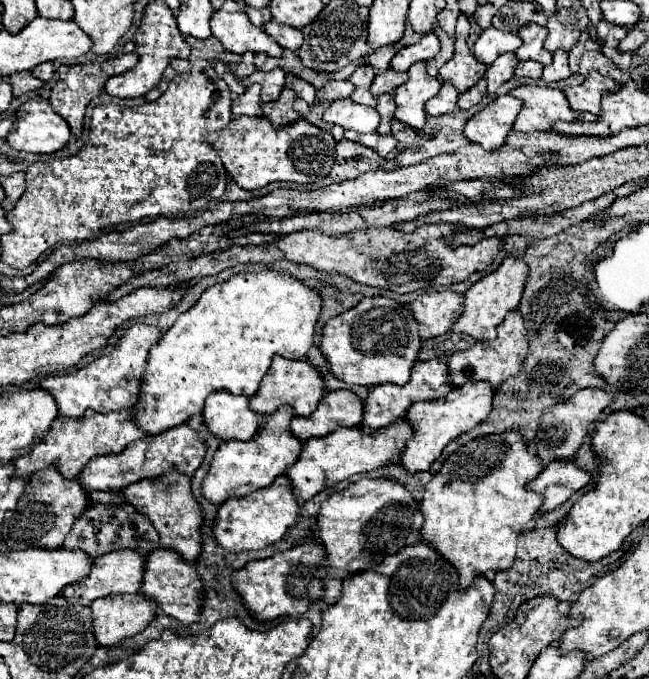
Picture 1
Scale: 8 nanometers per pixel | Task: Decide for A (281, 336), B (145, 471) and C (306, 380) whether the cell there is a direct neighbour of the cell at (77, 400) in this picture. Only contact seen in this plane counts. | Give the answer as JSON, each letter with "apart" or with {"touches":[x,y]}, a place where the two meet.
{"A":{"touches":[145,369]},"B":"apart","C":"apart"}

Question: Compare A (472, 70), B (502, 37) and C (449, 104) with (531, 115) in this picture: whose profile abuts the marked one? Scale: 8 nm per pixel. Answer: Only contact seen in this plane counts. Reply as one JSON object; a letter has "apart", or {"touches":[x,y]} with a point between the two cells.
{"A":"apart","B":"apart","C":"apart"}

